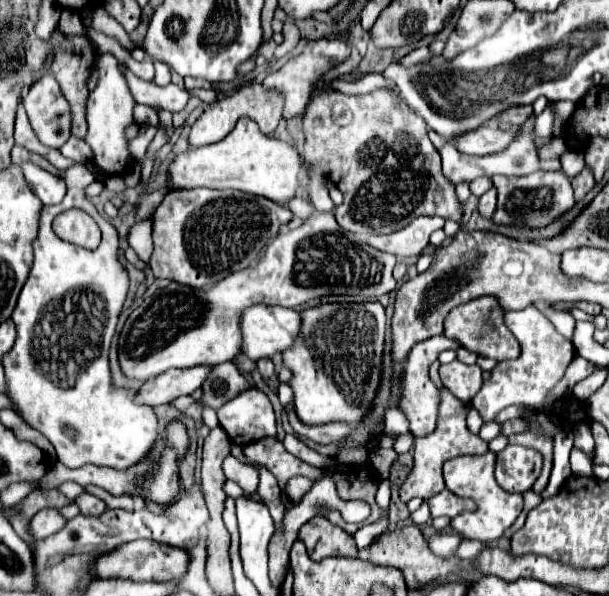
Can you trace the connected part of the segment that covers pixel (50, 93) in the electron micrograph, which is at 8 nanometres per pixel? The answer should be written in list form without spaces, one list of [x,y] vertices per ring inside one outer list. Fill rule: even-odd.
[[[52,75],[42,77],[26,95],[26,113],[38,139],[54,149],[60,149],[70,137],[72,111]]]

